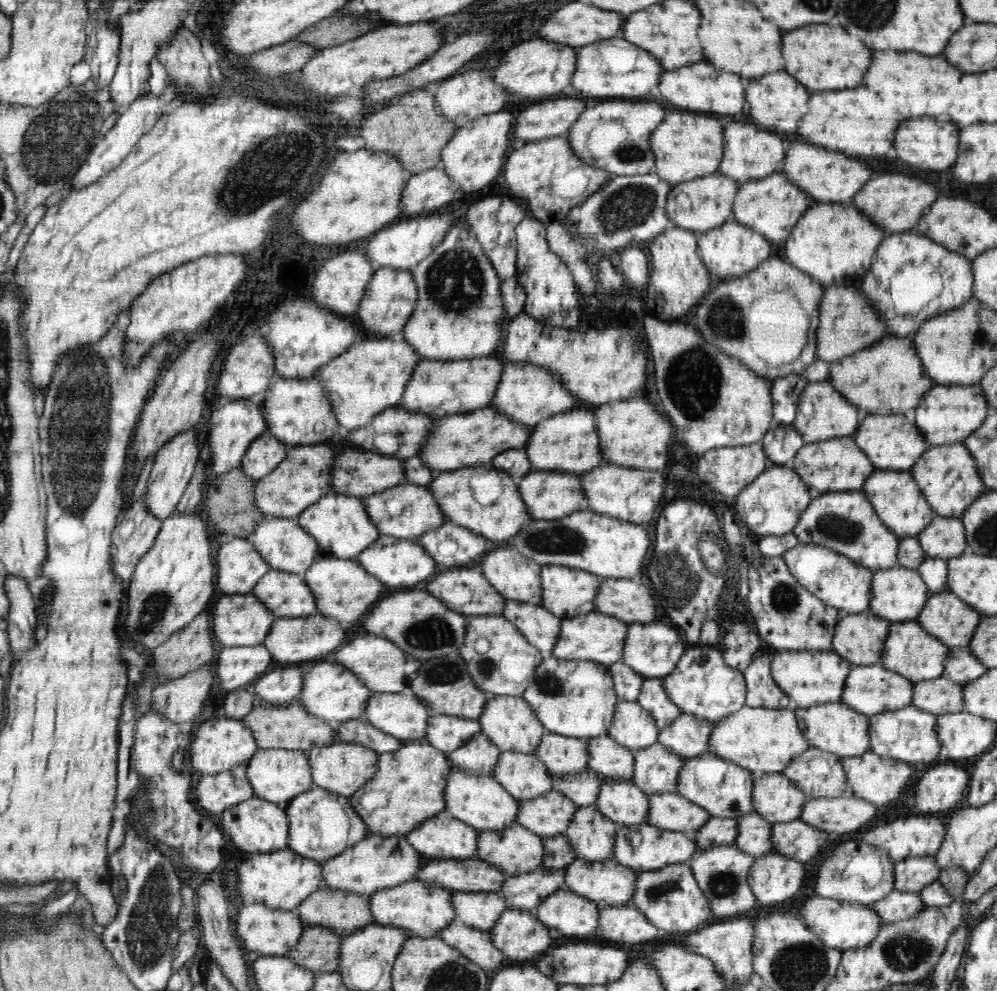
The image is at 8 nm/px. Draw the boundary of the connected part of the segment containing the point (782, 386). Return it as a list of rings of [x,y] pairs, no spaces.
[[[793,373],[773,380],[771,399],[774,426],[793,424],[800,395],[807,384],[808,380]]]

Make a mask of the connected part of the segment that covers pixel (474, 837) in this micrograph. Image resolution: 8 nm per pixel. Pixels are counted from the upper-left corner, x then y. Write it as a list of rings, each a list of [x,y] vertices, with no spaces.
[[[444,810],[407,833],[406,841],[416,853],[433,859],[468,860],[478,857],[478,834]]]

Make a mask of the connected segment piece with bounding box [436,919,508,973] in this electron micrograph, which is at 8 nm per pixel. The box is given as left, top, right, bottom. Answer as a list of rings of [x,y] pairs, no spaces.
[[[457,919],[438,931],[436,936],[456,948],[468,960],[477,964],[482,970],[494,972],[508,965],[504,954],[490,942],[490,933],[480,931],[459,923]]]

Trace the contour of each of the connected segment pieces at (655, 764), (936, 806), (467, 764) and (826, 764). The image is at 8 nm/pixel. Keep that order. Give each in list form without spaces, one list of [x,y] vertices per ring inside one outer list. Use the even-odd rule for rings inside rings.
[[[656,742],[633,753],[632,782],[650,798],[678,792],[678,776],[685,760]]]
[[[952,764],[936,766],[918,780],[914,788],[914,805],[920,812],[942,812],[964,804],[969,788],[969,768]]]
[[[478,733],[447,755],[452,764],[468,776],[494,777],[494,767],[500,753],[501,750],[490,739]]]
[[[810,747],[781,770],[809,799],[839,798],[848,793],[842,758]]]

